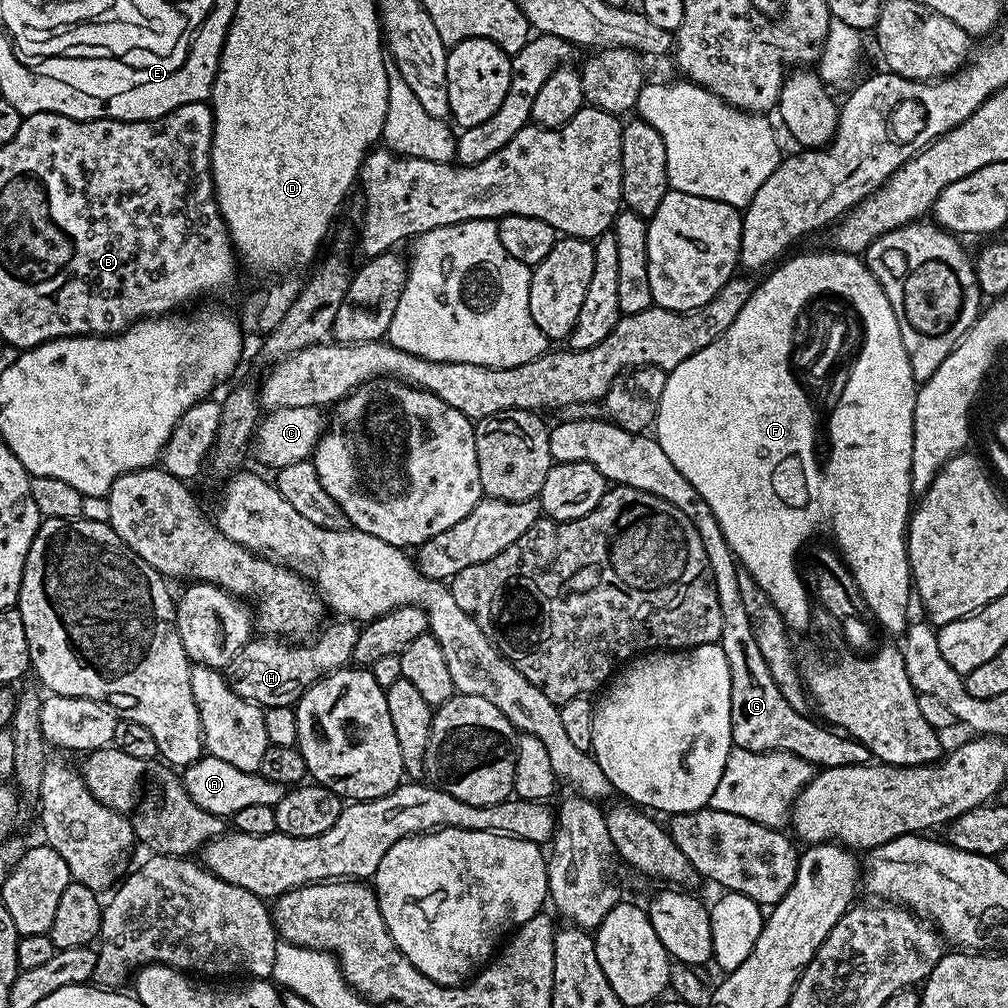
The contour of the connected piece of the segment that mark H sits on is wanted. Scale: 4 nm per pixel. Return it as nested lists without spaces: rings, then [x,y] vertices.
[[[352,622],[336,623],[340,624],[325,623],[314,638],[307,642],[289,642],[284,638],[249,640],[222,669],[230,690],[234,690],[238,698],[246,698],[246,702],[254,702],[263,709],[274,706],[293,707],[312,684],[331,672],[337,672],[352,660],[354,642],[358,642],[360,628]]]

